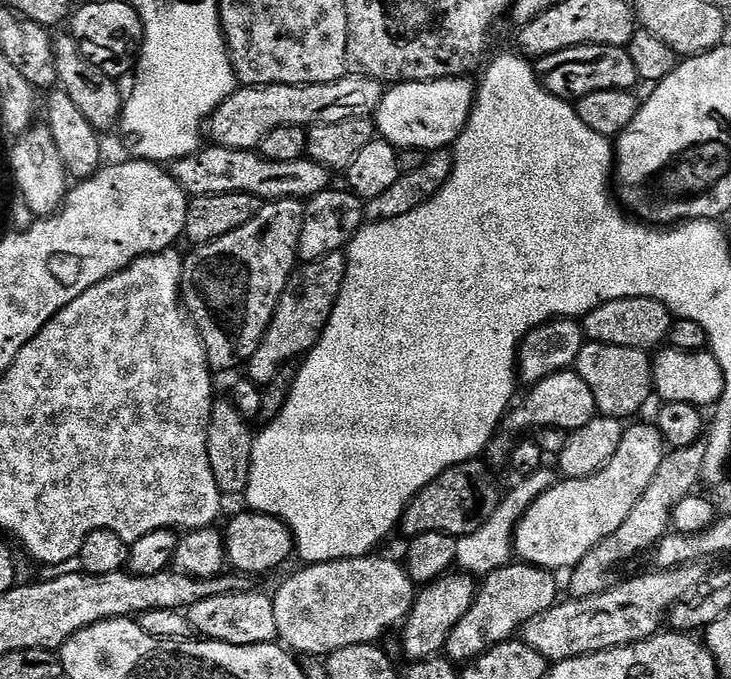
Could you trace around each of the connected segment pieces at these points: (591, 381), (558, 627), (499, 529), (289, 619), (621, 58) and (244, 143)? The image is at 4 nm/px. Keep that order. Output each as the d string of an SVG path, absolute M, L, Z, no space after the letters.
M585 342L576 359L575 371L590 386L595 411L601 417L625 418L632 416L653 395L652 360L647 351L623 348L613 344Z
M690 563L682 564L677 568L661 568L659 570L653 570L654 572L648 572L645 576L636 576L633 580L624 580L621 582L613 583L612 587L607 588L605 592L599 592L593 596L582 596L579 598L568 598L568 601L563 604L563 602L557 602L553 604L550 610L546 610L542 614L538 614L534 618L530 618L530 622L526 622L522 629L522 639L524 643L528 644L534 650L538 650L538 654L542 654L550 662L559 662L562 660L569 660L575 656L589 656L595 652L601 652L607 648L625 648L628 644L636 644L639 640L646 640L650 636L657 635L661 631L662 625L660 623L665 623L666 617L671 613L674 605L676 605L680 600L685 599L689 594L695 593L700 587L700 581L704 579L706 575L706 568L703 563Z
M540 467L537 472L523 477L520 485L497 503L494 514L485 519L474 534L466 534L456 540L456 562L455 567L464 574L475 574L483 578L496 568L502 568L509 563L514 556L514 533L516 524L531 504L537 500L546 490L550 490L558 483L558 472L555 467Z
M380 554L355 556L352 560L331 560L325 564L301 567L301 572L294 573L272 596L277 637L281 641L284 639L283 643L293 653L309 652L312 656L327 658L334 650L342 650L346 646L377 643L381 639L379 636L387 628L394 627L396 623L397 627L412 609L418 588L401 565L399 568L394 561L383 560L376 555Z
M583 44L558 50L558 54L541 56L535 61L534 71L545 92L567 101L594 94L598 90L632 90L638 84L634 62L627 49L609 44Z
M349 74L325 84L266 84L263 86L240 86L235 92L223 100L206 121L206 132L212 135L211 143L221 148L259 149L260 144L270 134L270 130L278 130L282 126L294 126L307 129L317 124L333 124L355 116L371 117L375 113L380 97L386 91L385 85L368 76Z

